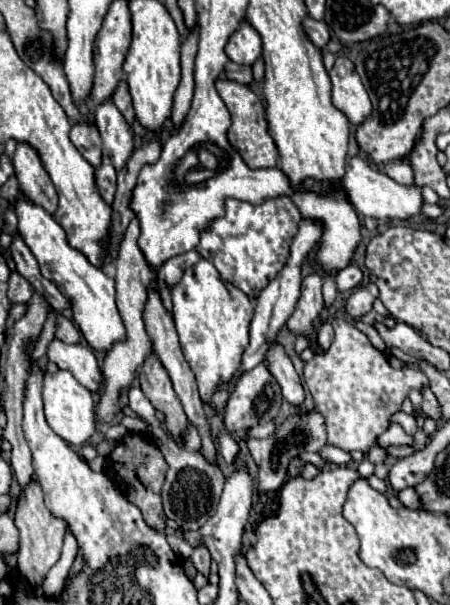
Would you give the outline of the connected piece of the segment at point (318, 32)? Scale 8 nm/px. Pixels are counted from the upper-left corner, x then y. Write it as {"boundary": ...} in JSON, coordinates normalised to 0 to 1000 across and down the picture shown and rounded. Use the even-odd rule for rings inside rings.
{"boundary":[[[682,26],[673,33],[673,50],[678,50],[678,56],[691,63],[691,69],[704,79],[718,79],[731,69],[731,50],[727,50],[727,40],[722,36],[709,36],[709,33]]]}

